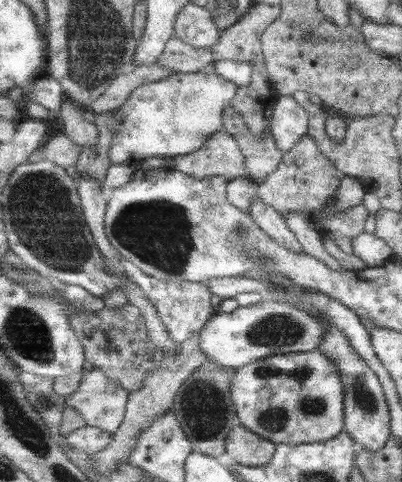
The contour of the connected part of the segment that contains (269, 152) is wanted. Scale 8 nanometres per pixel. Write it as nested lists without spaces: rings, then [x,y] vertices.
[[[229,105],[223,112],[223,127],[228,134],[233,136],[233,139],[240,147],[242,154],[244,155],[244,162],[248,171],[248,177],[260,184],[275,168],[279,165],[281,158],[285,151],[281,151],[275,143],[274,137],[271,131],[266,131],[262,139],[257,139],[251,130],[246,126],[243,118],[240,117],[240,113],[231,105]]]

